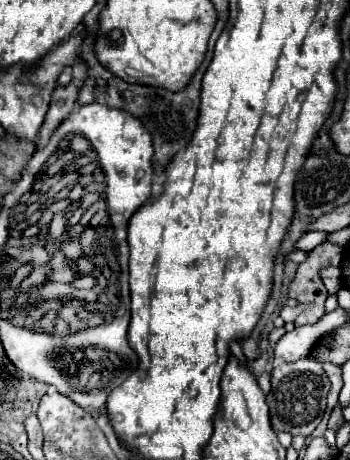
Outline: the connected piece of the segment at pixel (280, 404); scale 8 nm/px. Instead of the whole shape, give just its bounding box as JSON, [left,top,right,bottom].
[266,359,330,435]

